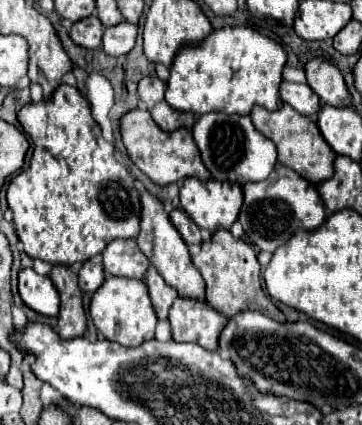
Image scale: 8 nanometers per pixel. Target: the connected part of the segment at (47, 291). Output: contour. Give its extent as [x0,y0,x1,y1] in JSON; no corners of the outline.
[18,269,60,317]

